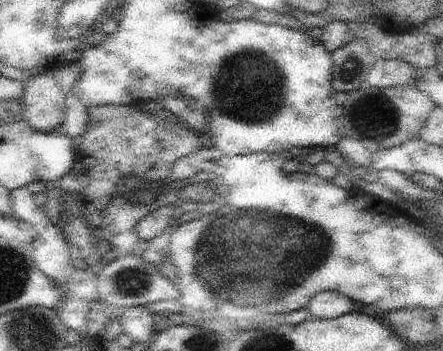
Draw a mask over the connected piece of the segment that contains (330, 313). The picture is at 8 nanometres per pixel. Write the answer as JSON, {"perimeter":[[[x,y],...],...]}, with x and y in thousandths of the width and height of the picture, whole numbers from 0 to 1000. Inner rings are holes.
{"perimeter":[[[729,829],[702,849],[691,872],[707,900],[718,909],[754,909],[797,889],[801,872],[792,849],[765,829]]]}

